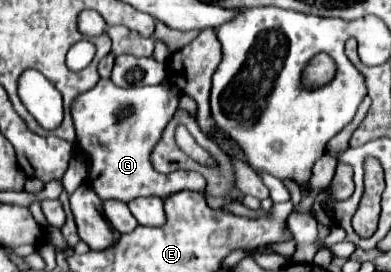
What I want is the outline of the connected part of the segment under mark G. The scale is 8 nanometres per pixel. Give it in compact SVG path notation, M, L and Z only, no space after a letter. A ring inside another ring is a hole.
M100 78L95 88L73 100L71 116L77 134L77 148L87 156L91 188L103 200L131 202L141 196L167 198L179 190L205 190L205 178L197 172L159 174L151 164L151 152L167 122L173 118L181 95L179 88L169 83L121 88L111 79Z

